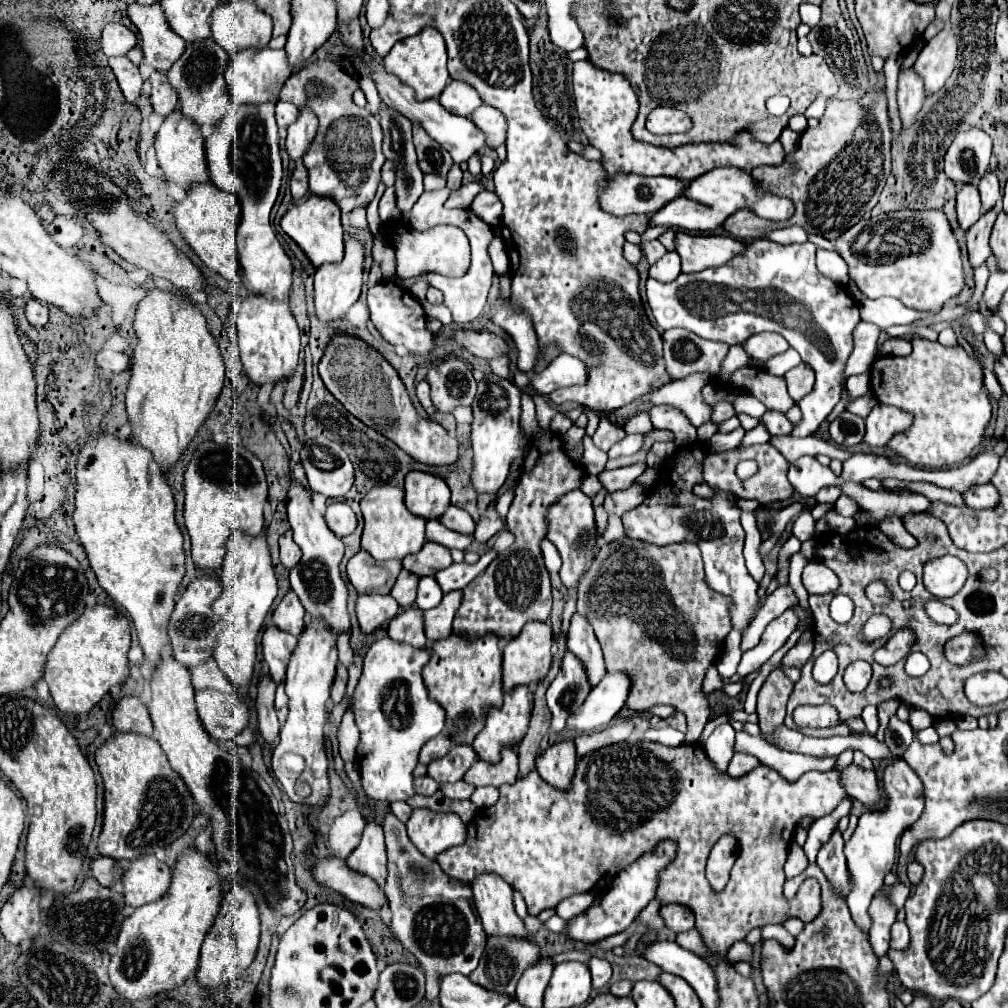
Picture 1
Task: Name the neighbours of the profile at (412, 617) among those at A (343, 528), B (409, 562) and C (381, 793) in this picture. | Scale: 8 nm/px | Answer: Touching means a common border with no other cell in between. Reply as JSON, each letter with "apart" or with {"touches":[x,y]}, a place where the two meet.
{"A":"apart","B":"apart","C":{"touches":[404,643]}}

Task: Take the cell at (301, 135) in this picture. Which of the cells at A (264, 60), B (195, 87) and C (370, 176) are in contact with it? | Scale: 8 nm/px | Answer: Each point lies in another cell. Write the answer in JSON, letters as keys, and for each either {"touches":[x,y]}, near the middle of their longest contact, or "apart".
{"A":"apart","B":"apart","C":{"touches":[316,129]}}

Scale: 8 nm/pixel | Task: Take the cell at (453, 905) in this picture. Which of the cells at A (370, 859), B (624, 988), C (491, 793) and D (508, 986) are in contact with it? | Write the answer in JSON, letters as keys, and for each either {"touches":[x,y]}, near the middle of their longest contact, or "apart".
{"A":{"touches":[386,854]},"B":"apart","C":"apart","D":{"touches":[480,957]}}

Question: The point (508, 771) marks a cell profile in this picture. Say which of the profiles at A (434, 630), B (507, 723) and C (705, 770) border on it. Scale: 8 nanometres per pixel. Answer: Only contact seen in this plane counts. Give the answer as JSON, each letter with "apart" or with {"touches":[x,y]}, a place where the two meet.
{"A":"apart","B":{"touches":[500,755]},"C":{"touches":[509,783]}}

